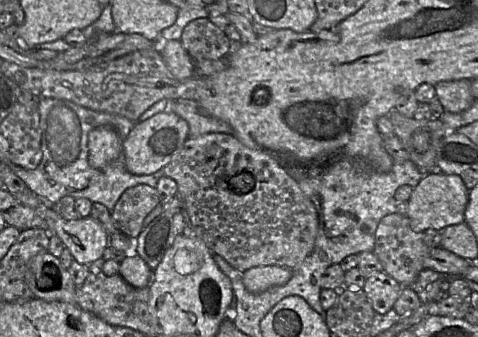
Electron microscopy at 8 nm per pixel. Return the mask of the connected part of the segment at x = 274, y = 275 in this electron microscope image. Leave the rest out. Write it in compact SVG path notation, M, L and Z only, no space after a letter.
M265 265L248 269L242 274L246 289L254 294L286 284L292 277L293 270L281 266Z

